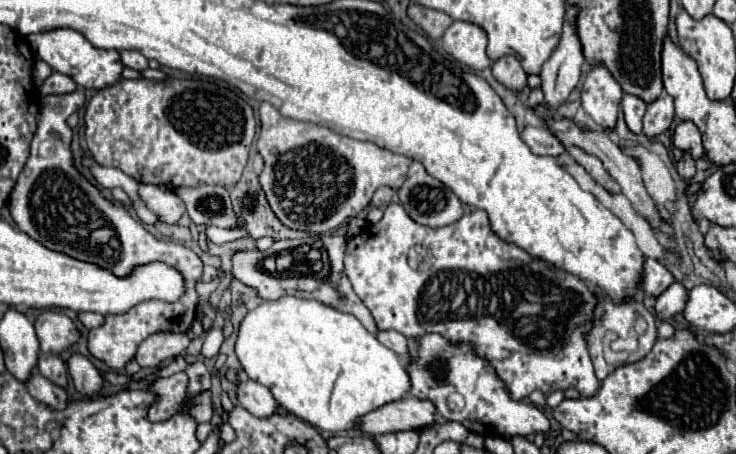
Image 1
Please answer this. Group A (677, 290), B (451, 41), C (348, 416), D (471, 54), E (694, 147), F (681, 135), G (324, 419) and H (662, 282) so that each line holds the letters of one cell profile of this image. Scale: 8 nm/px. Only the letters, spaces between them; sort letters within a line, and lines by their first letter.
A
B D
C G
E F
H

